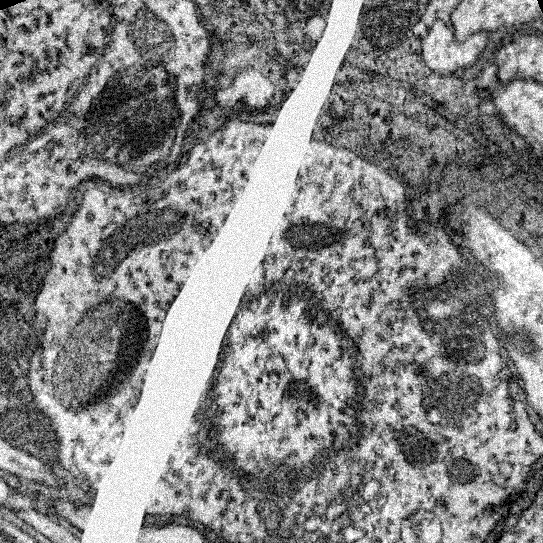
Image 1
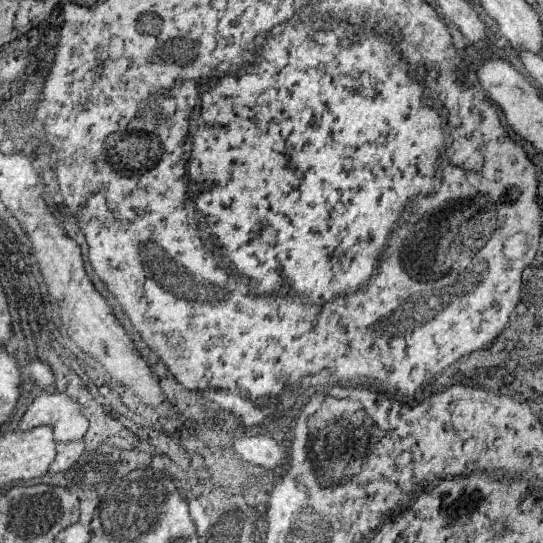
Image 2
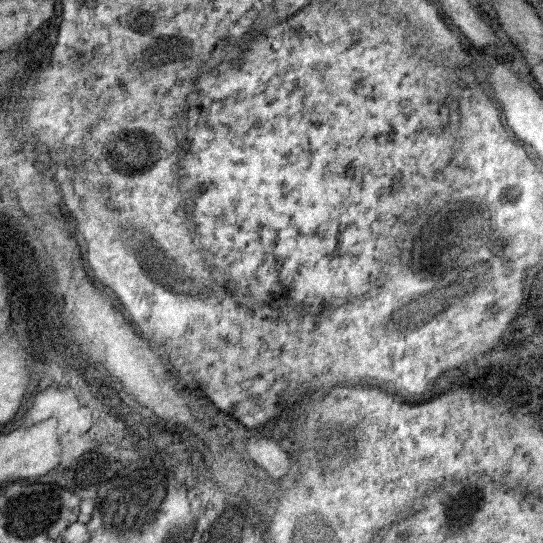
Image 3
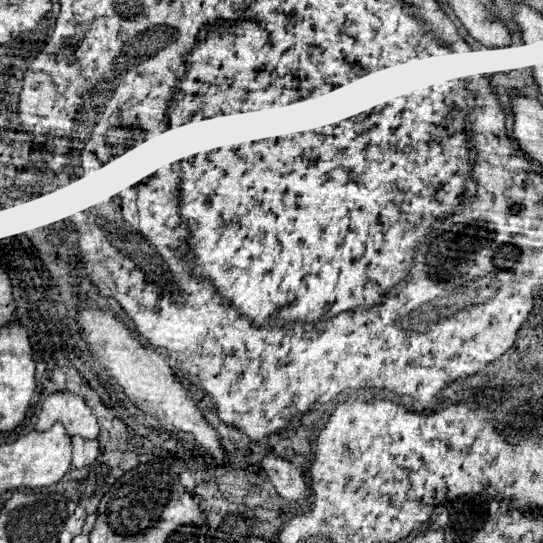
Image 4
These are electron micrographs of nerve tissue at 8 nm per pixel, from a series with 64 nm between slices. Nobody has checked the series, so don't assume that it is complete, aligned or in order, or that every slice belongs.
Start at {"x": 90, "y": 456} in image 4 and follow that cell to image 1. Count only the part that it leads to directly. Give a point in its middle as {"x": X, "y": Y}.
{"x": 439, "y": 7}

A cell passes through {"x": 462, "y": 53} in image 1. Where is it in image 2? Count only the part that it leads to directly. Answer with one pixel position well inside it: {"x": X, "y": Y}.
{"x": 61, "y": 413}

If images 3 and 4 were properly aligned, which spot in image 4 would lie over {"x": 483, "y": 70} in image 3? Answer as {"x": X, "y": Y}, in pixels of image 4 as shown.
{"x": 487, "y": 80}

